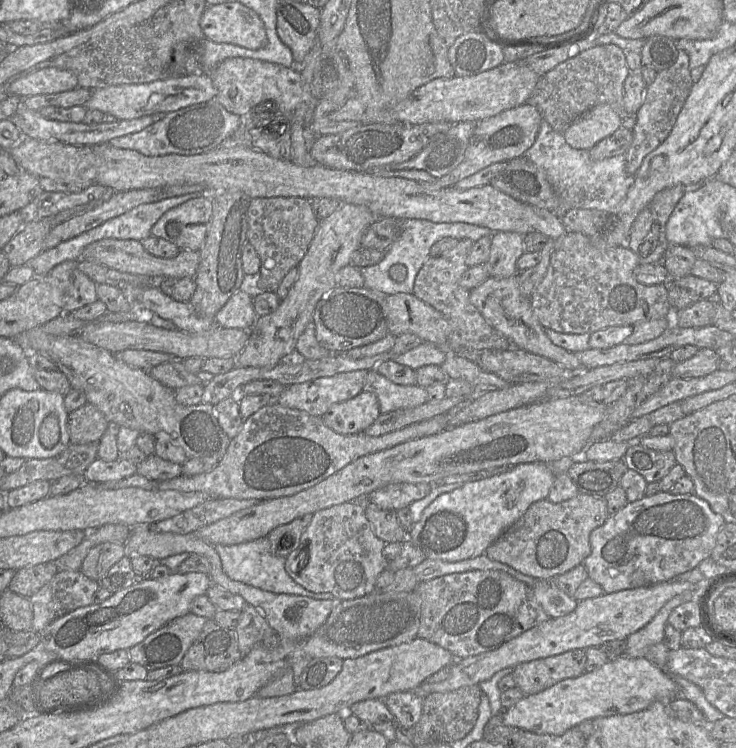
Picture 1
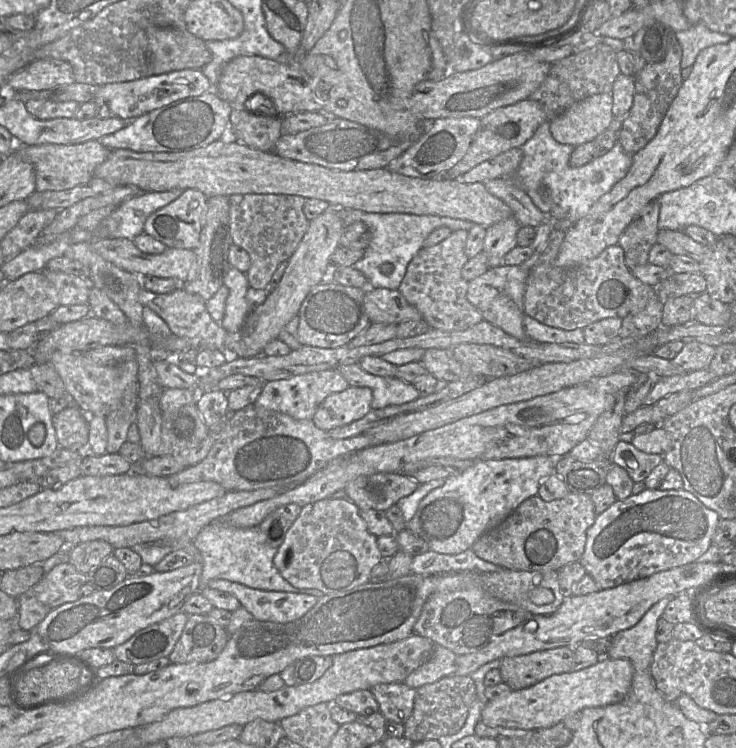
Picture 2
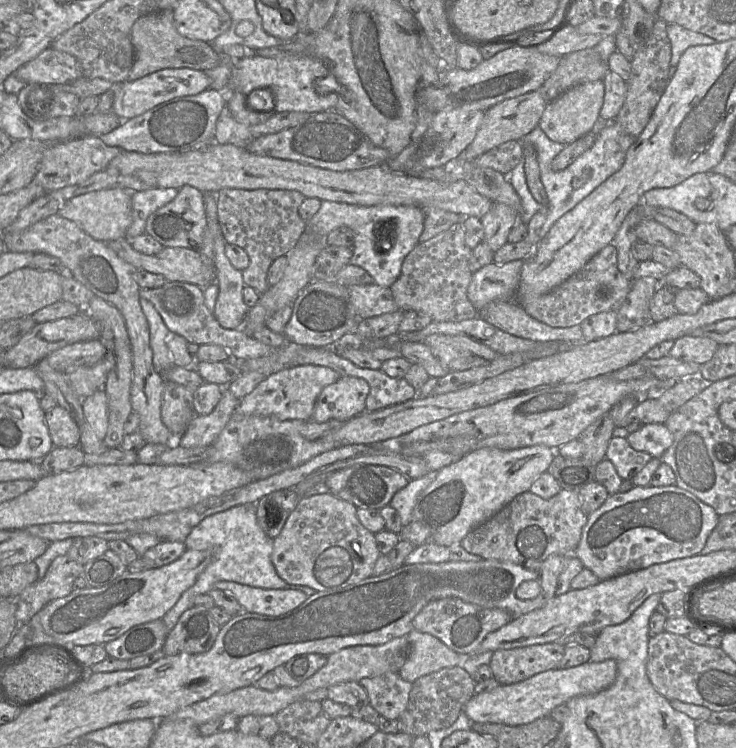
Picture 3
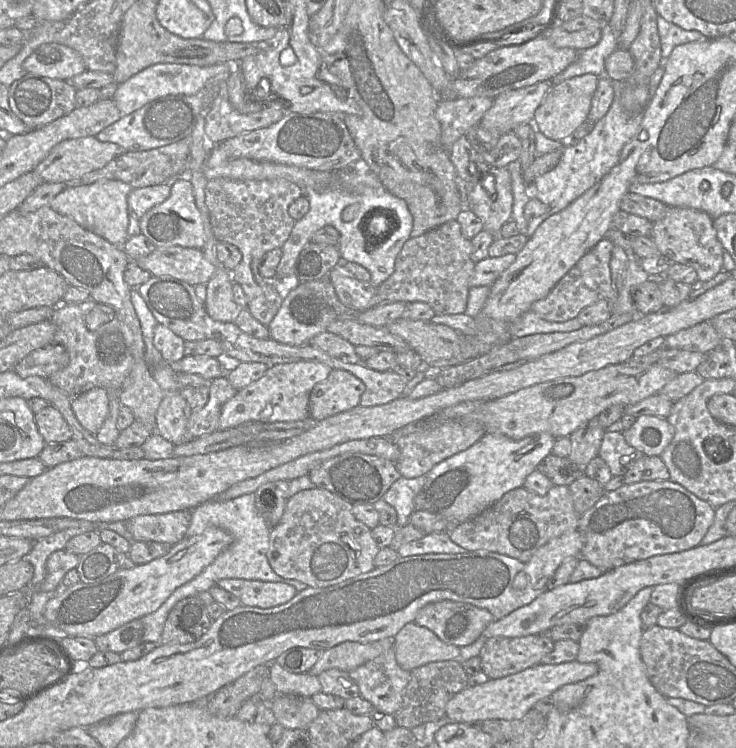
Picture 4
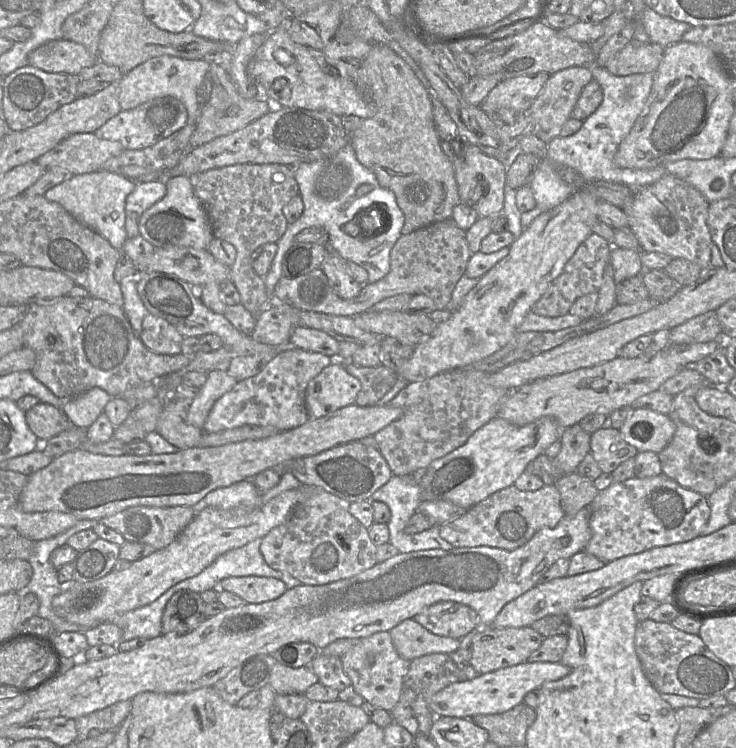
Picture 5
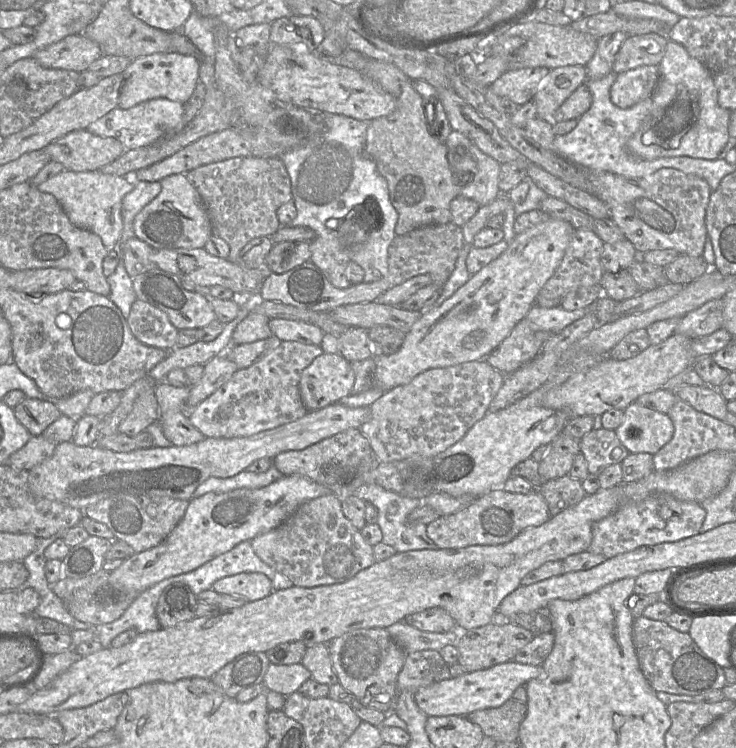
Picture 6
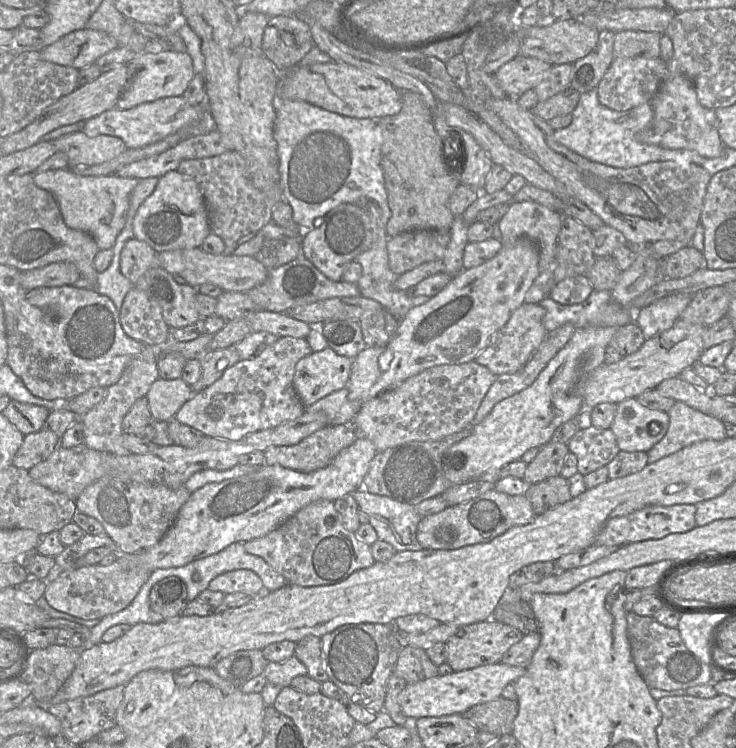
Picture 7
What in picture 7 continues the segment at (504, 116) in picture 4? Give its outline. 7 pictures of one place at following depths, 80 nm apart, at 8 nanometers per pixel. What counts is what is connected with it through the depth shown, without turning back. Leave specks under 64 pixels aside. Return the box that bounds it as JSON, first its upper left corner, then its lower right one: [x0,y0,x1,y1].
[495,55,552,97]

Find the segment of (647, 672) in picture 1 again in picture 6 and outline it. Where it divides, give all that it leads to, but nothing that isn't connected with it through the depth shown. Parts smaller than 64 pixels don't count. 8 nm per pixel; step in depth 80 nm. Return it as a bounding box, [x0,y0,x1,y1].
[413,661,542,716]

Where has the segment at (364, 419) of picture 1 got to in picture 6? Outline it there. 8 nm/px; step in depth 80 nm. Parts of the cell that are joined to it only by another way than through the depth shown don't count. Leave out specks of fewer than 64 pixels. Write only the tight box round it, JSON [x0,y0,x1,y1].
[299,352,354,411]

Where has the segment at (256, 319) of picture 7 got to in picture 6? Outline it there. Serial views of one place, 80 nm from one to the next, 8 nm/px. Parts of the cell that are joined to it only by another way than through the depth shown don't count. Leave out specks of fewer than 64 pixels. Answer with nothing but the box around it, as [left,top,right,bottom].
[268,318,324,346]

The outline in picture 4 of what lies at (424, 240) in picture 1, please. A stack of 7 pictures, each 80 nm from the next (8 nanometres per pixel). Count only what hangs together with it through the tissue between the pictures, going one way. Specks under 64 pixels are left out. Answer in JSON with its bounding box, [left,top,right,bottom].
[276,187,413,293]

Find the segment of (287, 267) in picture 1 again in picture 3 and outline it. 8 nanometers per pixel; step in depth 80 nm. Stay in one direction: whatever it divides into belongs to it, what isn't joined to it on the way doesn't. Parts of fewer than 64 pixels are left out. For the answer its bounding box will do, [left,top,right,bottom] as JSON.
[215,188,306,295]

